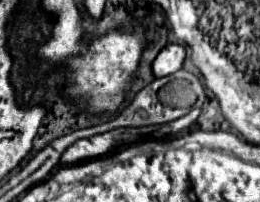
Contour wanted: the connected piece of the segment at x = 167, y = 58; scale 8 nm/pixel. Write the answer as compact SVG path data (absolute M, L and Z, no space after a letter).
M177 43L165 45L165 49L161 49L161 53L155 57L155 61L151 65L153 75L165 77L165 75L179 71L181 65L183 65L183 59L185 59L185 47L177 45Z

